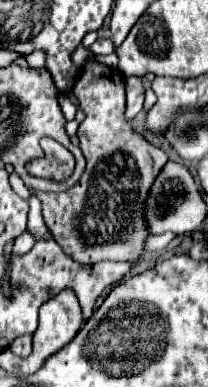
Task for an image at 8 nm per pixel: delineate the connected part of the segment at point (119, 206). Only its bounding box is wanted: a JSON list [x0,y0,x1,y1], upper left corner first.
[31,59,167,263]

